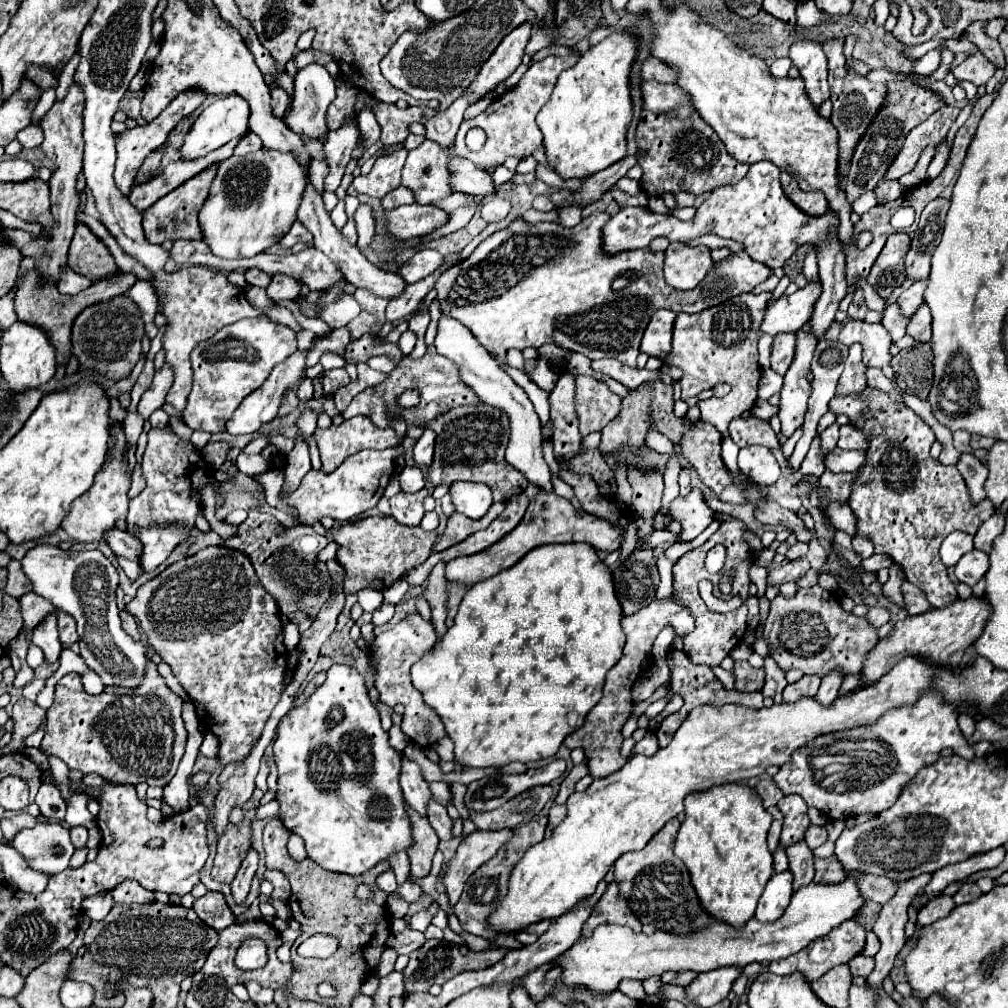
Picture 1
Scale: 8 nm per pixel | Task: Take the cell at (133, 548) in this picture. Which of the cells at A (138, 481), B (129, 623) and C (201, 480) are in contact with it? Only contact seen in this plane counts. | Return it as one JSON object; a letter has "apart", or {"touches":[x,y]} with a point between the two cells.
{"A":"apart","B":"apart","C":{"touches":[138,540]}}

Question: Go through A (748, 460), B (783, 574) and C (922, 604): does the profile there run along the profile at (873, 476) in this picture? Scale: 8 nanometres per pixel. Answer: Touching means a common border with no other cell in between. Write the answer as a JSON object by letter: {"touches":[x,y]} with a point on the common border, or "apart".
{"A":"apart","B":"apart","C":{"touches":[922,590]}}

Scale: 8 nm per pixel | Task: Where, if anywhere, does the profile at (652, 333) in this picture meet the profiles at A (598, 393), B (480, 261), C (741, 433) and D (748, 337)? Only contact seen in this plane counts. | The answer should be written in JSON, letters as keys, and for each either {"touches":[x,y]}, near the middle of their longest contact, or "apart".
{"A":"apart","B":{"touches":[650,319]},"C":"apart","D":{"touches":[671,337]}}

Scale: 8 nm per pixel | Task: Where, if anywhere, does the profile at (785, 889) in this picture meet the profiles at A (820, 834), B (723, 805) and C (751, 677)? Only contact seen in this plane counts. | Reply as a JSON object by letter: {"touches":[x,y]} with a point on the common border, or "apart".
{"A":"apart","B":{"touches":[760,895]},"C":"apart"}

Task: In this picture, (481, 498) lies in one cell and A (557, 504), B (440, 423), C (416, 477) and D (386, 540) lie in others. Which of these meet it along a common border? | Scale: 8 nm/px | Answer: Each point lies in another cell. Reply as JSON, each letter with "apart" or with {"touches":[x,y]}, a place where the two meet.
{"A":"apart","B":{"touches":[477,482]},"C":"apart","D":"apart"}

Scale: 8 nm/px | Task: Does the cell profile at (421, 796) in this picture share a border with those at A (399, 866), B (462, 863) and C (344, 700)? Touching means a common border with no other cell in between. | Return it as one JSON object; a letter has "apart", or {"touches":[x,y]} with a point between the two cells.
{"A":"apart","B":"apart","C":{"touches":[399,778]}}

